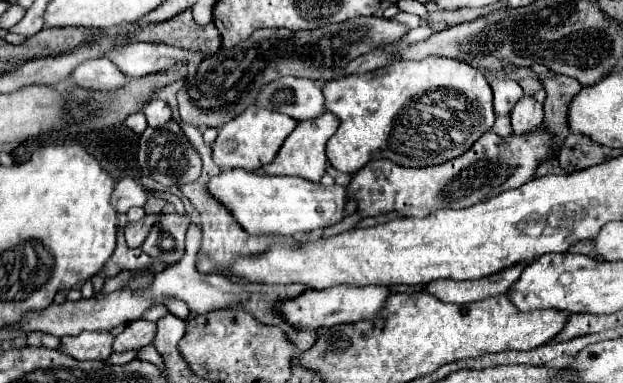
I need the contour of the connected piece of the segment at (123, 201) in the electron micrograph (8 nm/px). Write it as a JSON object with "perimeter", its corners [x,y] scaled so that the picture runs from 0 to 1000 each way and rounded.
{"perimeter":[[[197,462],[185,499],[181,499],[181,540],[188,546],[188,556],[204,556],[210,540],[230,540],[236,530],[239,499],[233,493],[230,478],[223,478],[213,462]]]}

